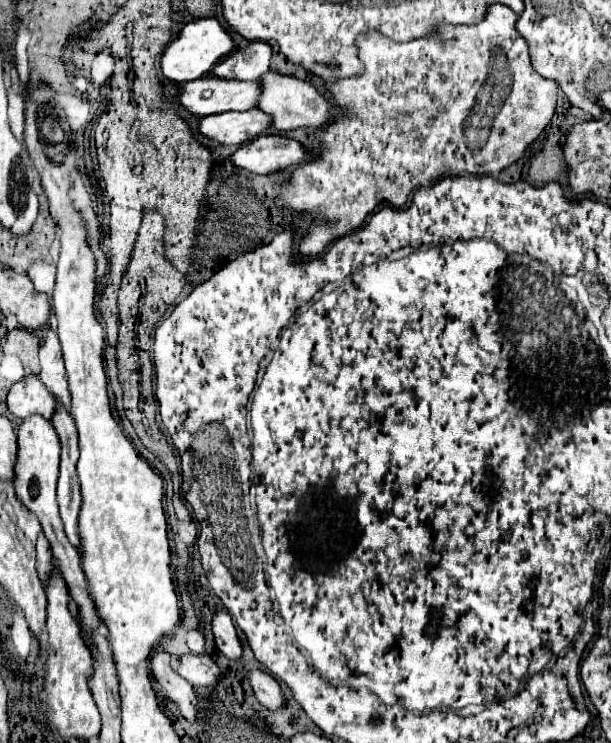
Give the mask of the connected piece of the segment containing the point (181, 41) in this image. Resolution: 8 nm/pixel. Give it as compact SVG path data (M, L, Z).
M216 18L194 20L184 26L184 30L174 38L162 54L162 74L172 82L188 82L208 74L224 56L234 50L234 38Z

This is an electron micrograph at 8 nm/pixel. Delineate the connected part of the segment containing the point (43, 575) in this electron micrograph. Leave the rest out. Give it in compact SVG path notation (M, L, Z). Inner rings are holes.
M44 534L38 536L36 552L38 552L38 574L40 574L40 580L46 580L50 570L52 570L52 566L50 566L50 546L48 546Z

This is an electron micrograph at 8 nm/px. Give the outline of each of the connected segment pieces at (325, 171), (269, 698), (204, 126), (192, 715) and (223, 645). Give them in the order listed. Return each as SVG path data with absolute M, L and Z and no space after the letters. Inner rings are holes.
M494 4L480 24L446 24L436 38L416 38L400 44L372 32L356 40L366 72L328 86L334 94L334 102L344 108L344 112L318 136L324 150L314 152L308 164L298 166L276 198L278 206L308 212L312 218L326 218L328 222L326 226L314 224L310 228L310 238L304 238L298 246L300 254L316 256L336 236L346 234L348 228L360 228L380 202L404 206L410 192L420 186L430 186L442 178L460 174L496 176L522 156L528 144L548 126L556 106L558 84L542 78L532 68L530 48L518 34L516 20L518 16L510 8ZM450 122L458 124L458 130L450 130Z
M252 670L250 684L254 688L258 702L264 704L268 710L284 710L286 708L286 698L282 694L280 682L274 676L270 676L262 670Z
M258 108L246 112L222 112L202 118L198 130L220 144L242 144L268 132L270 116Z
M162 646L156 648L152 654L152 674L156 676L160 688L166 690L168 698L180 708L182 716L188 722L200 720L200 706L198 706L198 694L190 682L186 682L172 666L170 666L170 654L162 650Z
M218 612L212 620L212 632L216 638L216 646L218 650L230 658L230 660L240 660L242 658L242 642L236 634L236 626L232 622L232 618L226 612Z

